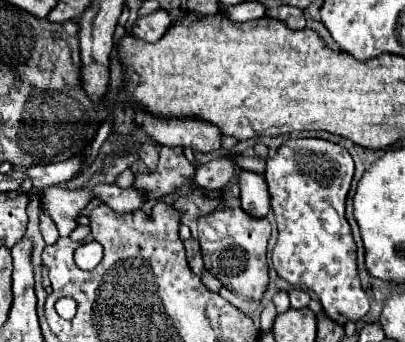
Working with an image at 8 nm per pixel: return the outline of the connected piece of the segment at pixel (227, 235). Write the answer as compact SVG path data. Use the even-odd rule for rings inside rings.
M241 207L221 209L203 219L199 219L199 243L205 267L209 273L217 275L217 279L227 287L233 295L247 301L261 301L267 283L267 241L271 235L271 223L267 219L253 219Z

